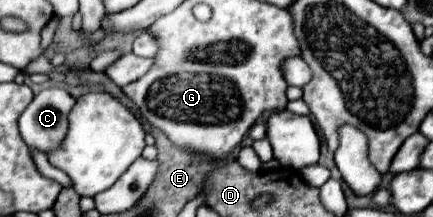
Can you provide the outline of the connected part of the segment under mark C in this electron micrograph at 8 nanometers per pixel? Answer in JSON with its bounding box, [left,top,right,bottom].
[19,88,75,154]

